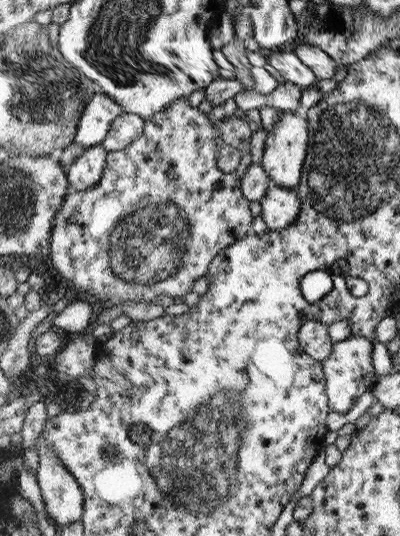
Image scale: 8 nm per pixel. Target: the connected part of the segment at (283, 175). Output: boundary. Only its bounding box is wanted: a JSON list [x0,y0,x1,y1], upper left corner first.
[262,112,308,190]

